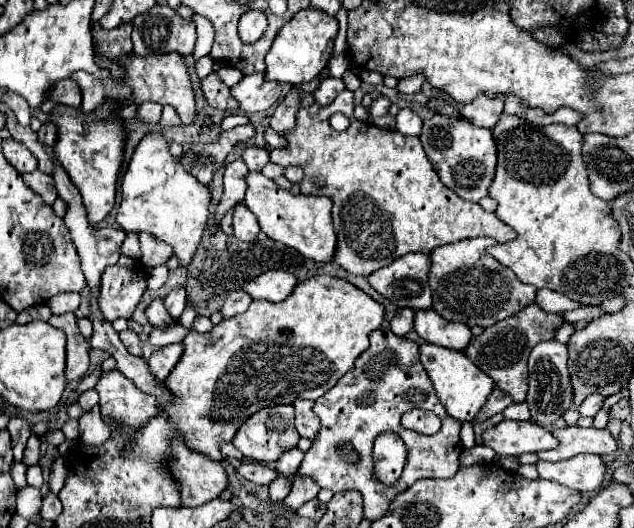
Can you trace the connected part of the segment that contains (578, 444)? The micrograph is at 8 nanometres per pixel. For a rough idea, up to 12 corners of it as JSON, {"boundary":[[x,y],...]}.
{"boundary":[[566,426],[552,432],[558,448],[536,452],[558,462],[576,454],[612,454],[604,428]]}

